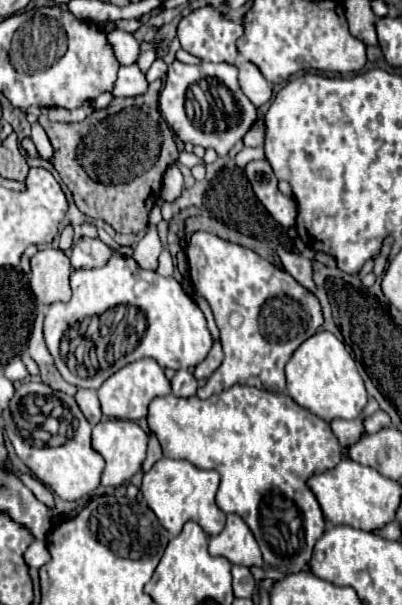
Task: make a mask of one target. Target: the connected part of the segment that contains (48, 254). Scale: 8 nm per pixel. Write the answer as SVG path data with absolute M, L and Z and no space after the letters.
M61 249L39 251L31 259L31 289L39 303L51 305L71 299L71 263Z

